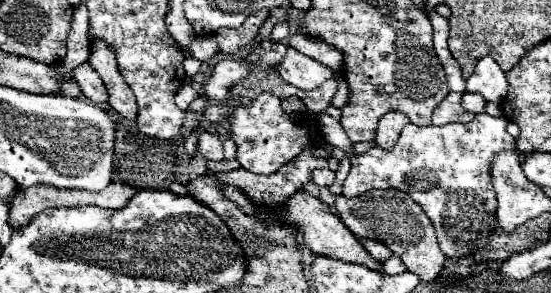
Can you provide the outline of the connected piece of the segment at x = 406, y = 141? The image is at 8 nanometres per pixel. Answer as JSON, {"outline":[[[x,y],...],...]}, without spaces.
{"outline":[[[476,114],[470,124],[408,124],[392,150],[374,146],[352,158],[348,178],[344,180],[344,196],[354,198],[372,188],[402,190],[430,218],[440,250],[448,260],[476,254],[480,246],[486,246],[496,228],[498,200],[490,176],[494,156],[498,152],[514,152],[520,160],[526,158],[526,154],[516,148],[516,140],[506,132],[506,124],[506,118],[494,118],[488,114]]]}

